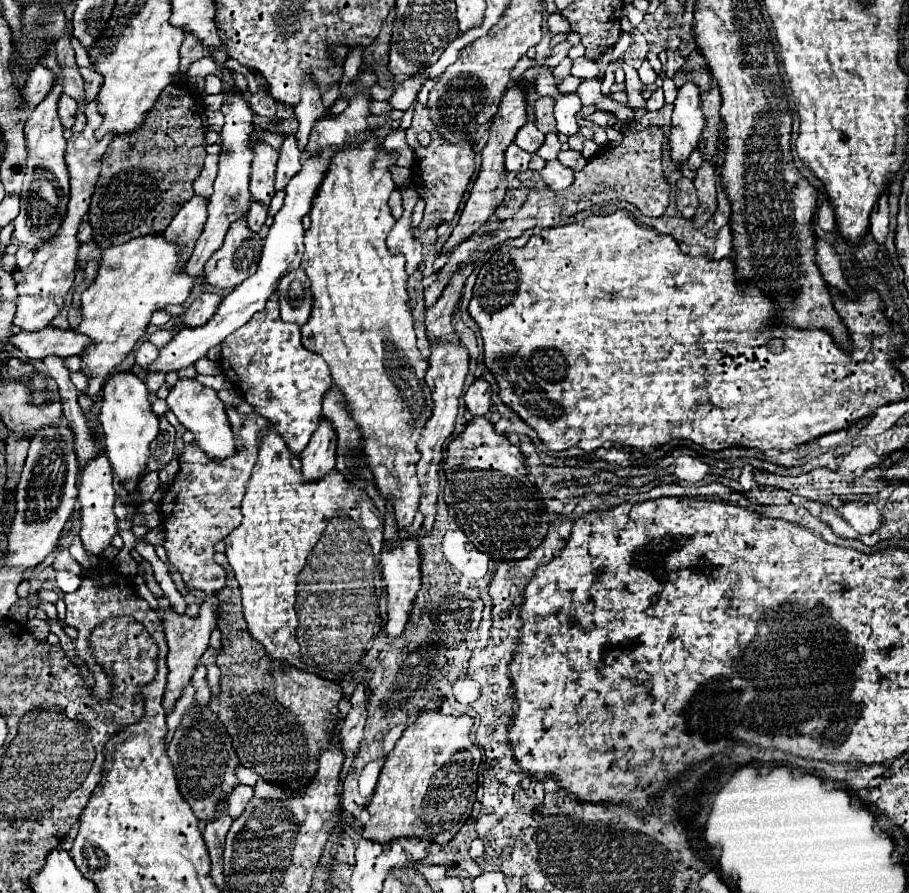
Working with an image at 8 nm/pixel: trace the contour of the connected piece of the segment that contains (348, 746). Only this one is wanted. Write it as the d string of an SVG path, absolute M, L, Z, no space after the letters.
M359 683L353 697L351 697L351 711L343 721L343 727L339 731L339 747L345 753L345 769L343 769L343 779L347 777L347 769L351 759L359 753L361 739L363 739L363 727L367 719L367 687L365 683Z

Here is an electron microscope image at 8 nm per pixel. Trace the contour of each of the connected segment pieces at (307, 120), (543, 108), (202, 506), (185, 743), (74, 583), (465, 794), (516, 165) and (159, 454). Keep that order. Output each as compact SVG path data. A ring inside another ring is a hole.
M305 81L301 89L301 103L295 107L295 115L299 121L299 131L297 131L297 145L301 151L307 151L307 141L313 131L313 125L317 119L327 115L327 109L321 103L319 89L315 87L313 81Z
M541 97L535 101L535 125L541 129L541 133L551 133L555 129L555 117L553 117L553 99Z
M247 415L241 431L239 445L231 459L221 463L209 459L197 443L185 445L179 453L179 473L163 495L159 509L163 513L163 547L169 561L181 571L182 579L191 589L203 593L217 593L225 587L225 569L215 563L213 545L223 541L241 521L241 499L243 487L251 477L251 469L257 461L261 439L267 435L271 423L261 415ZM183 531L183 535L179 533Z
M191 705L177 727L173 741L167 745L167 755L173 763L181 797L191 805L195 817L199 821L217 819L221 805L239 785L235 775L239 759L219 715L213 713L207 705Z
M59 571L57 573L57 587L63 593L73 593L73 591L77 591L77 587L81 587L81 577L77 577L69 571Z
M423 711L385 757L373 799L367 807L371 819L363 829L363 837L377 843L419 837L447 845L465 825L475 803L481 753L471 743L469 733L469 715L455 717L439 711Z
M513 143L513 145L507 149L507 153L505 153L505 167L507 167L507 171L515 171L515 173L527 171L529 159L531 159L531 155L527 155L523 149L519 149L519 147Z
M161 417L161 431L157 435L157 439L151 443L151 455L149 455L149 463L147 463L147 471L161 471L171 459L173 459L173 451L175 451L175 429L173 425Z

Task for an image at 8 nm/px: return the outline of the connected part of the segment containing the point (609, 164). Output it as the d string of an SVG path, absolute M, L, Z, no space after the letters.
M649 127L643 129L639 133L625 133L623 135L623 143L615 145L615 147L607 147L605 153L593 157L583 171L575 173L575 181L571 187L563 189L563 191L531 191L527 195L527 201L523 203L523 207L517 211L517 215L513 219L507 219L501 223L501 229L497 229L495 233L487 235L487 233L475 233L471 239L463 241L457 251L453 251L447 259L447 263L437 271L437 279L425 289L425 307L429 309L441 295L443 287L449 283L451 275L461 267L461 263L465 263L469 257L473 255L483 255L487 253L493 245L501 245L507 239L515 239L519 235L523 235L527 229L533 227L553 227L553 217L573 217L581 211L603 211L607 207L613 207L615 203L607 203L611 201L611 193L615 193L615 201L627 201L631 205L635 205L643 215L647 217L661 217L669 205L669 193L671 193L671 185L665 181L663 177L663 169L661 169L661 153L663 153L663 131L661 127Z

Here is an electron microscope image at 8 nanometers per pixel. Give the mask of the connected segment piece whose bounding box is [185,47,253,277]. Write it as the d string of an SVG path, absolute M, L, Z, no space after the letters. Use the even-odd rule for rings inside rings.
M221 47L219 51L213 51L213 61L221 67L223 71L223 83L225 83L225 97L229 97L229 103L223 103L221 111L225 115L225 125L223 125L223 131L221 131L221 147L225 149L219 157L219 173L217 173L217 179L215 179L215 191L213 191L213 197L209 199L209 207L207 207L207 223L205 223L205 229L201 233L201 237L197 239L197 245L193 249L193 255L189 257L187 265L185 265L185 273L193 275L193 277L203 277L203 267L205 263L209 261L209 257L223 245L223 239L225 239L225 233L227 229L231 227L233 221L237 221L241 215L245 215L249 211L249 201L251 201L251 191L249 191L249 159L253 159L253 153L249 149L249 135L253 131L253 111L251 107L241 99L241 93L237 91L235 83L233 83L233 77L231 77L231 71L225 69L221 65L221 61L227 59L227 53L225 53L225 47Z

